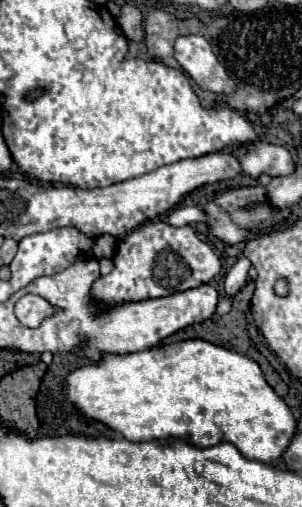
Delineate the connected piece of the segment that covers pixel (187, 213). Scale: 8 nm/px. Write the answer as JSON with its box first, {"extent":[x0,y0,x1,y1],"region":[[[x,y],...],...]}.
{"extent":[163,207,207,227],"region":[[[175,207],[173,211],[165,213],[163,221],[173,227],[183,227],[187,223],[205,223],[207,217],[201,207]]]}

